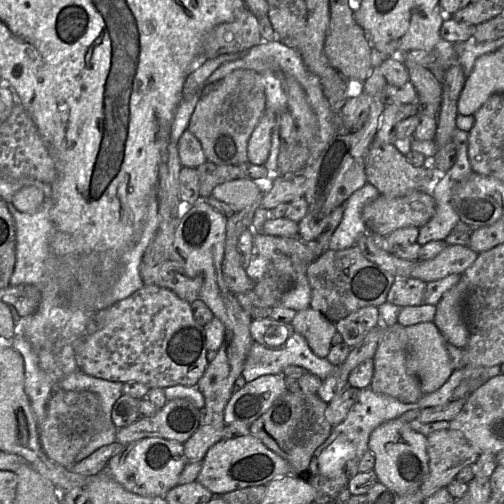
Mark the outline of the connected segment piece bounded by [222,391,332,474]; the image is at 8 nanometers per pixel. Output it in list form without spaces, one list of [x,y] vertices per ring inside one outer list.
[[[285,391],[249,428],[226,425],[223,429],[222,439],[230,439],[250,433],[272,452],[285,459],[295,474],[300,474],[309,469],[311,460],[317,456],[331,435],[332,426],[326,420],[326,408],[327,404],[317,394],[295,394]]]

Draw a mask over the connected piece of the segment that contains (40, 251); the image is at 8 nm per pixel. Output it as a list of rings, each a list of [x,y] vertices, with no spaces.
[[[49,198],[45,199],[42,206],[33,214],[18,211],[12,201],[6,204],[13,217],[16,230],[16,261],[10,278],[10,286],[37,286],[46,271],[46,260],[50,256],[49,241],[53,232],[50,218],[51,201]]]

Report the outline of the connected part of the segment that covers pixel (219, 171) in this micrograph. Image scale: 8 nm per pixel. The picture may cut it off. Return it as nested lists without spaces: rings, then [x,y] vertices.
[[[238,69],[222,80],[203,88],[191,116],[188,131],[200,142],[207,162],[196,168],[201,199],[211,196],[213,189],[225,182],[245,178],[238,165],[248,162],[248,141],[266,110],[265,88],[259,73]]]

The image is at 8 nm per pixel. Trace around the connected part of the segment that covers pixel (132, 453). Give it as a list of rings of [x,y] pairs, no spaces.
[[[147,437],[122,447],[112,456],[104,469],[125,489],[144,497],[165,496],[178,484],[179,477],[187,464],[183,443],[160,437]]]

